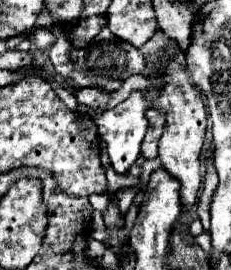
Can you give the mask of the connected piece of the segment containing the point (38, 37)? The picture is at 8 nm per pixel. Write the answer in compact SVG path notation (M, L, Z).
M36 27L32 32L34 38L34 49L44 51L48 45L54 43L54 35L46 27Z

